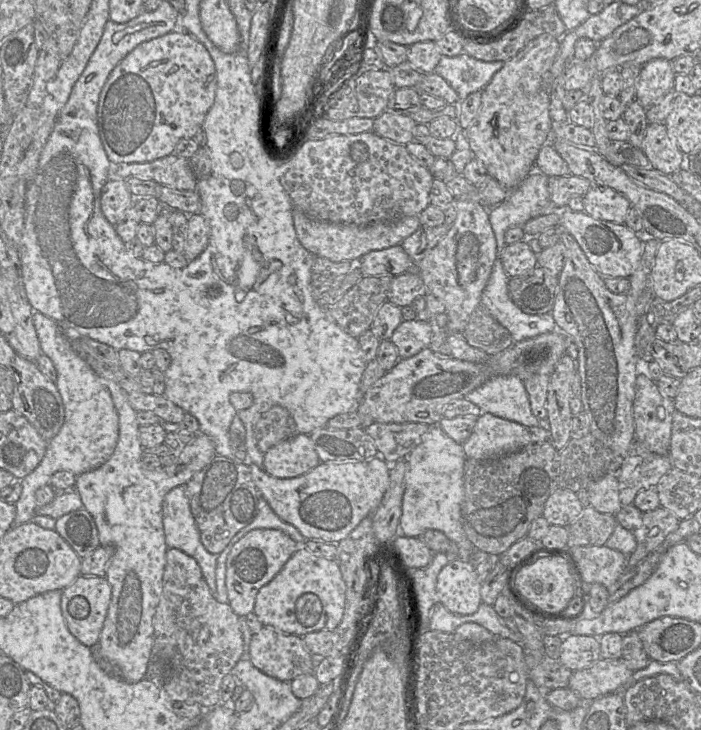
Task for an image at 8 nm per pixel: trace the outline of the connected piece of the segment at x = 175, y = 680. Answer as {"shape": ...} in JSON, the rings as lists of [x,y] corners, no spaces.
{"shape":[[[177,548],[166,551],[162,591],[154,614],[153,658],[158,661],[160,687],[172,702],[195,702],[212,709],[221,702],[221,682],[244,652],[239,616],[229,603],[217,601],[206,583],[196,560]]]}

